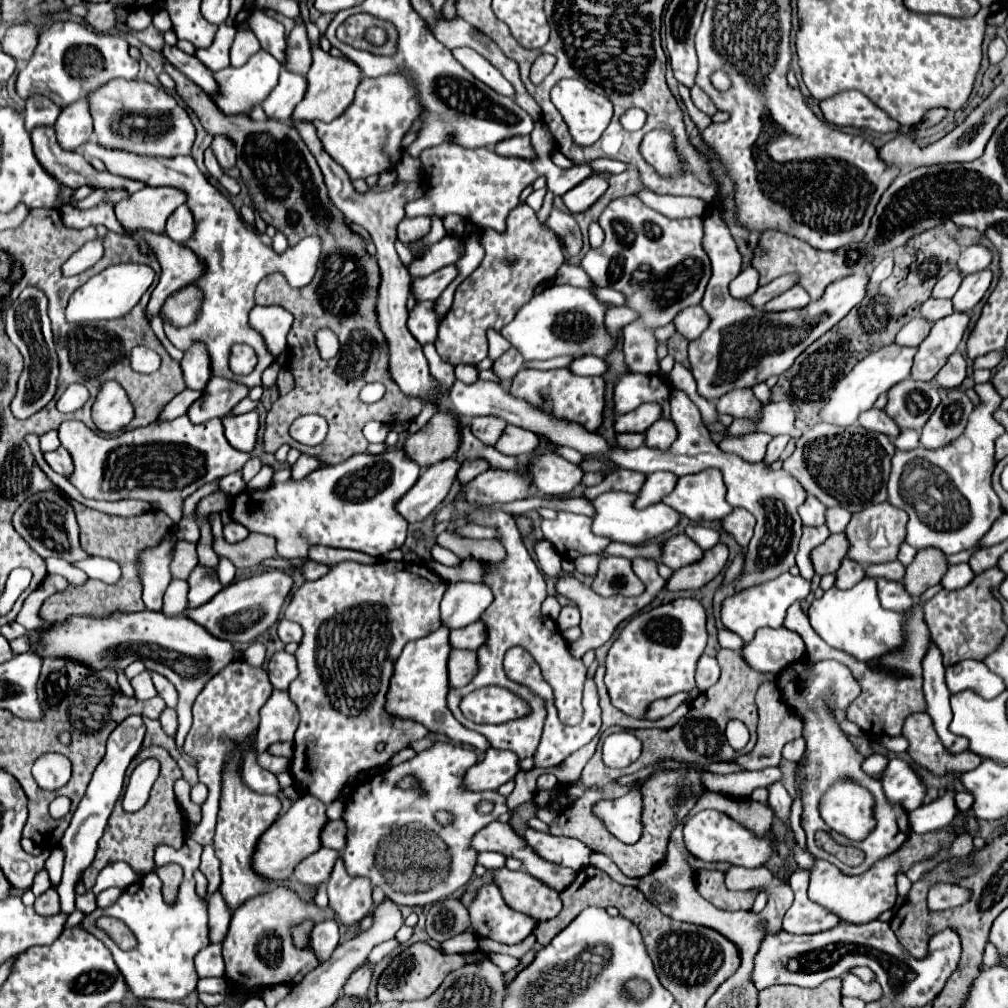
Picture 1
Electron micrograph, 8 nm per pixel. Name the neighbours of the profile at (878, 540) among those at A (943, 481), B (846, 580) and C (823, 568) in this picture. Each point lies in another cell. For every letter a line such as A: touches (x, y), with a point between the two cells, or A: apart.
A: touches (904, 511)
B: touches (854, 561)
C: touches (848, 543)

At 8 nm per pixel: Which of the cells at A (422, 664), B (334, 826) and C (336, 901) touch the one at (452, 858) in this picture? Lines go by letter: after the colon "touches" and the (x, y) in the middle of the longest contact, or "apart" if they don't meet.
A: touches (462, 744)
B: touches (346, 834)
C: touches (352, 874)

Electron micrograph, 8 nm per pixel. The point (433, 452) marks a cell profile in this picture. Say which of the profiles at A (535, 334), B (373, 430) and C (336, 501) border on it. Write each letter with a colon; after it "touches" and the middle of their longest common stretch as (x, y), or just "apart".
A: apart
B: apart
C: touches (411, 460)

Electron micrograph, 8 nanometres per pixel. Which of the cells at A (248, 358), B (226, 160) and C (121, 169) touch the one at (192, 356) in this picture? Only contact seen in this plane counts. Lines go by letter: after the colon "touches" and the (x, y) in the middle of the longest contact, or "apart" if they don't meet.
A: apart
B: apart
C: touches (205, 352)

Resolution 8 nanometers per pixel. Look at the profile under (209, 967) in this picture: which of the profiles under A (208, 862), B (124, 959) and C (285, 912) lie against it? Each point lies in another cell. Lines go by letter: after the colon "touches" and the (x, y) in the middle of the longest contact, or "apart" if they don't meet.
A: apart
B: touches (193, 961)
C: touches (222, 959)

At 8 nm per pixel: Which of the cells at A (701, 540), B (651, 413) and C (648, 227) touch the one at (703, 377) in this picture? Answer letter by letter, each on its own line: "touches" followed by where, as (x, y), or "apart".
A: apart
B: apart
C: touches (708, 259)

